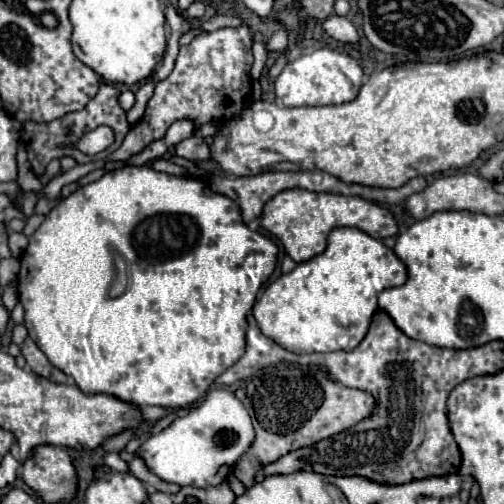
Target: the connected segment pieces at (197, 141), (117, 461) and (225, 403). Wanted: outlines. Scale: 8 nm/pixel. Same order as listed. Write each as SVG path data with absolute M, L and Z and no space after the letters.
M193 135L175 145L175 155L189 159L189 161L205 161L209 159L209 145L201 137Z
M105 453L104 454L104 465L109 467L111 470L127 473L128 467L127 463L123 461L118 453Z
M211 389L203 403L193 407L185 417L177 417L169 427L147 437L135 451L149 465L149 471L167 483L181 487L211 487L227 479L231 467L253 443L255 431L243 403L229 389Z

